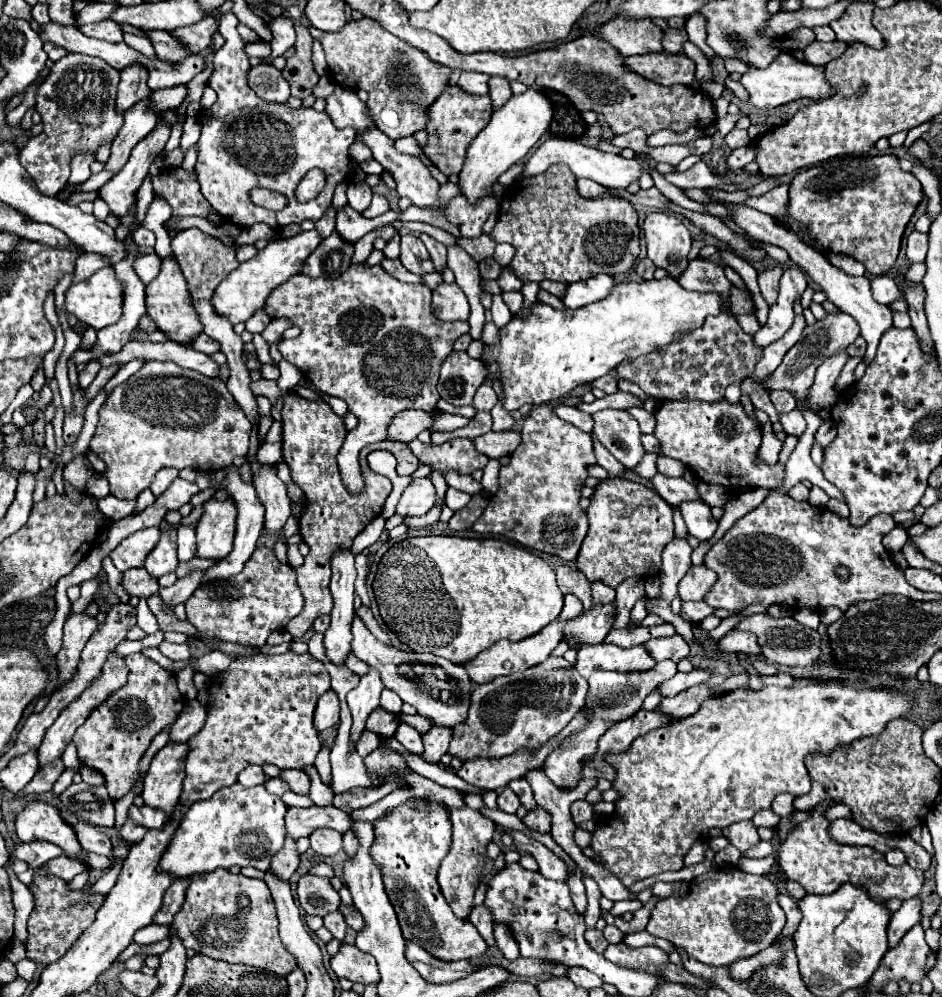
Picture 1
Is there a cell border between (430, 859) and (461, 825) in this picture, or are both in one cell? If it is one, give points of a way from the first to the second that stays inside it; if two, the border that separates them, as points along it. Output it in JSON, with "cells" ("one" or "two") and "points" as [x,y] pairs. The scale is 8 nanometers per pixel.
{"cells":"two","points":[[446,807],[452,823],[451,846],[448,855],[441,861],[437,873],[437,881],[441,895],[444,895],[452,912],[459,919],[468,919]]}

